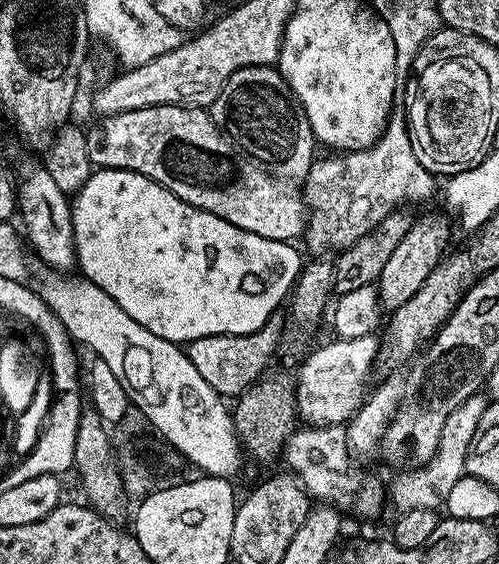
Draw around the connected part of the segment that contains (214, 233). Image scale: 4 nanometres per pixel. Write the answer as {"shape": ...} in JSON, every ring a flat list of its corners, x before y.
{"shape":[[96,168,92,172,91,178,80,187,78,193,74,194,73,200,70,202,70,221,69,230,73,238,75,260,78,271,80,269,83,272,82,276,93,282,97,287,101,287,101,291,105,291,105,295,109,295,109,299,113,299,117,303,117,307,121,307,121,311,125,311,125,315,137,319,137,323,141,323,141,327,153,331,153,335,161,335,161,339,166,341,190,343,202,337,225,335,226,333,229,335,256,333,261,326,266,325,276,316,275,308,283,300,285,302,288,300,301,272,301,262,299,263,294,244,286,241,270,241,256,233,239,229,233,223,229,223,209,211,198,209,181,199,177,199,177,195,173,195,173,191,161,187,153,179,149,179,137,171]]}

